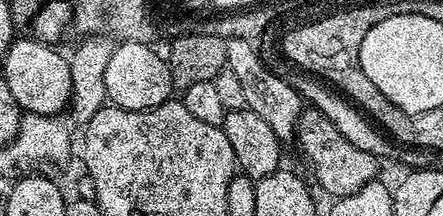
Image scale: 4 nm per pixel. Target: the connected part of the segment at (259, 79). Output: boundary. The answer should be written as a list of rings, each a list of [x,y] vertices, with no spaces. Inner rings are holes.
[[[244,35],[227,38],[228,61],[226,68],[232,71],[242,83],[247,108],[262,115],[262,119],[274,130],[274,135],[278,135],[278,139],[282,143],[288,143],[288,140],[291,137],[293,140],[298,133],[302,98],[290,83],[284,81],[279,72],[276,74],[274,70],[268,69],[267,63],[260,58],[259,51],[247,41],[248,39]]]

